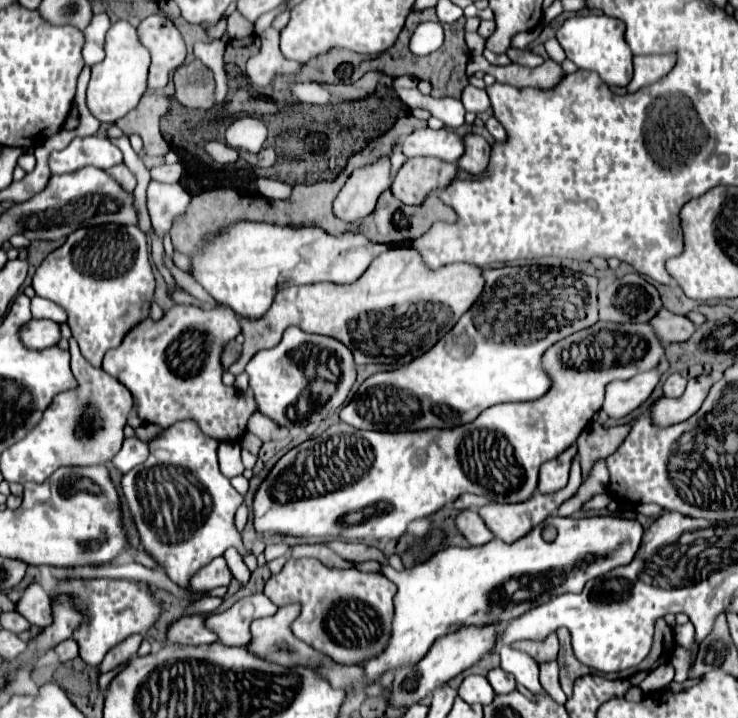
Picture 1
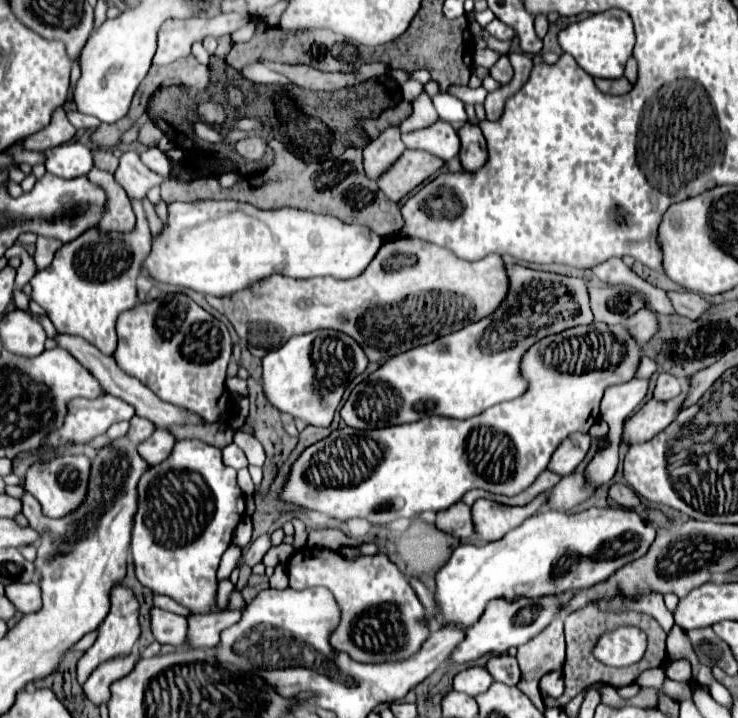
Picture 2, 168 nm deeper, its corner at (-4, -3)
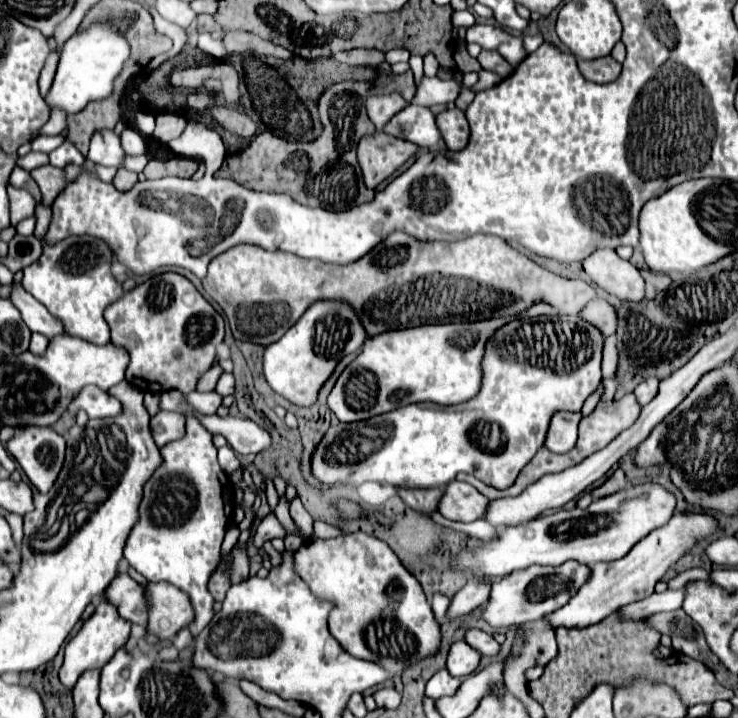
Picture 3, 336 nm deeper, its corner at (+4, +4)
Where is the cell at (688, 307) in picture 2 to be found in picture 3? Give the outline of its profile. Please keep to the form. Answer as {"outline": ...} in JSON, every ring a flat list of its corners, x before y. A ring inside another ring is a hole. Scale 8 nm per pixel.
{"outline":[[645,271,645,299,653,299,659,291,667,289,671,285,671,279,667,275,657,275,651,271]]}

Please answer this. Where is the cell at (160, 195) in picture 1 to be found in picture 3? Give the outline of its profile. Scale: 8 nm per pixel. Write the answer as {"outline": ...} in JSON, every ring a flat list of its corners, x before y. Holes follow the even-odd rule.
{"outline":[[113,129,97,131,91,137,89,153,87,153,89,161,99,163,99,165,107,165,107,167,121,167,123,155,125,155,125,151,119,143,119,135,115,135]]}

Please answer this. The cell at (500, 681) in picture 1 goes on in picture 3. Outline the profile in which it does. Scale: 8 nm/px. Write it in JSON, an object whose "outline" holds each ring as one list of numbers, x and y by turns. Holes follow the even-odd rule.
{"outline":[[475,627,467,629,465,641,467,641,473,649,477,649,481,655,497,657,497,653,499,653,499,643,497,643,489,633,485,633,485,631,481,631,481,629,475,629]]}

